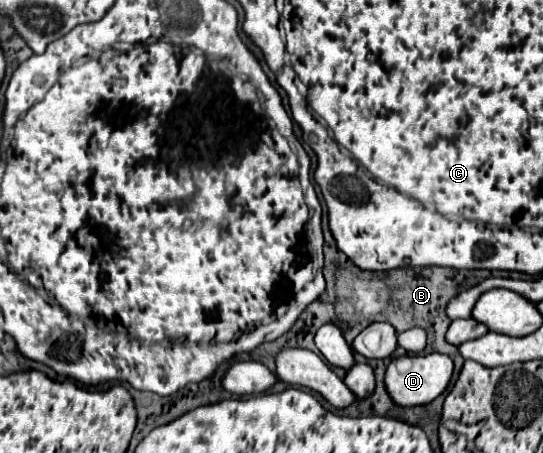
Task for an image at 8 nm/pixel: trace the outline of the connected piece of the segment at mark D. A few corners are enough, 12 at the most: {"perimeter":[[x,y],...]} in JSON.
{"perimeter":[[446,354],[392,358],[386,392],[398,406],[440,396],[454,364]]}

